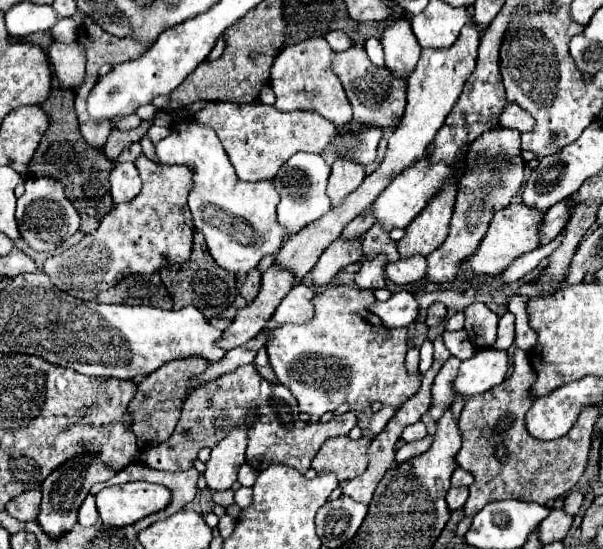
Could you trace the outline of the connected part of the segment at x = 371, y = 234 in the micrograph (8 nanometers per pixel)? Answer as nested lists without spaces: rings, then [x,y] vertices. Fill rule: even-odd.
[[[374,223],[370,227],[370,231],[366,231],[366,235],[364,235],[364,253],[362,255],[372,257],[372,255],[380,255],[380,253],[386,253],[390,261],[400,259],[396,241],[390,239],[390,233],[380,223]]]

